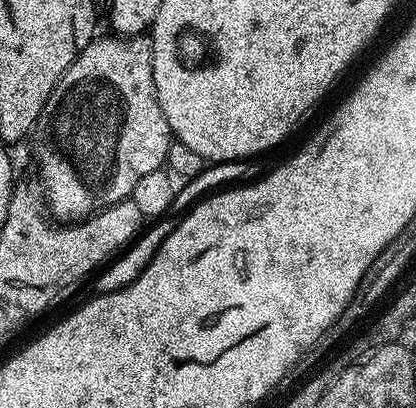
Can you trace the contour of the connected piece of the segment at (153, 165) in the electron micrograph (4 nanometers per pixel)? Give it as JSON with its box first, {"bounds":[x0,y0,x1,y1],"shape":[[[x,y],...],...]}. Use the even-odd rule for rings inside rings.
{"bounds":[36,36,171,221],"shape":[[[150,36],[112,38],[94,37],[77,53],[75,62],[69,66],[67,73],[63,73],[51,97],[47,97],[47,105],[39,120],[39,130],[36,132],[37,171],[41,174],[47,210],[57,221],[87,219],[103,207],[130,198],[139,177],[166,166],[171,132],[157,100]]]}

